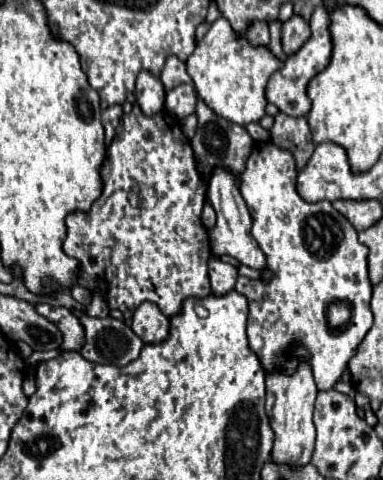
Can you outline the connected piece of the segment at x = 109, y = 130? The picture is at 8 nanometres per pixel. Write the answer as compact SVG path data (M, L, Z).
M112 105L110 109L106 109L102 113L102 123L104 123L104 129L106 129L106 143L112 141L120 117L122 117L122 107L120 105Z

